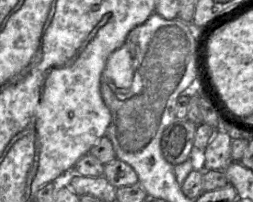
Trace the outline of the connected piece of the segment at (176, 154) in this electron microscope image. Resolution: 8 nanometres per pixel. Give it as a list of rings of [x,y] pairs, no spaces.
[[[177,119],[163,132],[161,150],[163,157],[176,166],[192,156],[197,126],[186,119]]]

